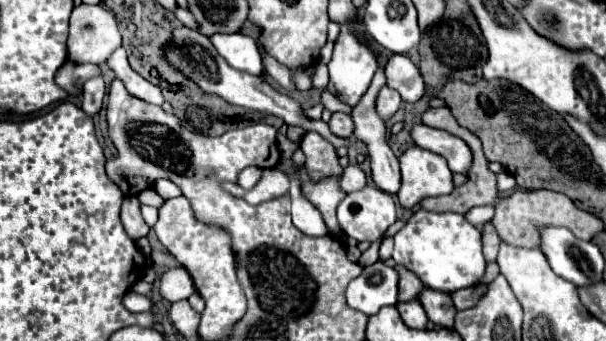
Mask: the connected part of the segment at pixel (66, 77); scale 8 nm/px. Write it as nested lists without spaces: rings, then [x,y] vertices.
[[[65,63],[57,75],[55,75],[55,83],[59,87],[63,87],[65,91],[69,91],[72,96],[78,96],[83,89],[83,83],[87,81],[87,77],[95,77],[99,75],[99,67],[97,65],[91,65],[91,63],[85,63],[85,65],[73,65],[73,63]]]

